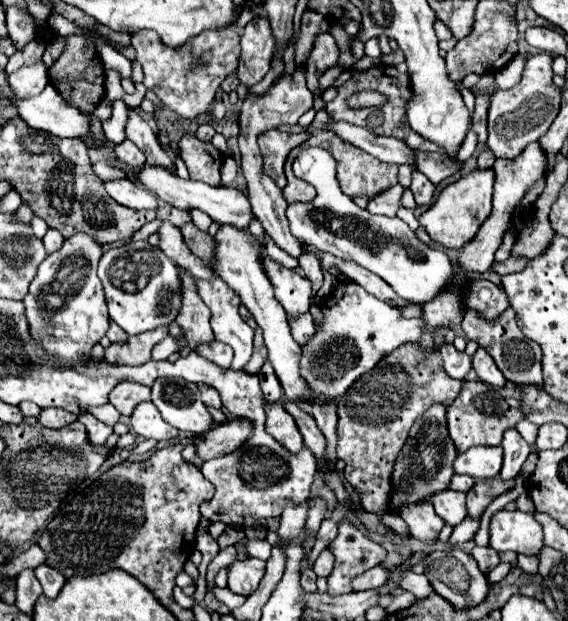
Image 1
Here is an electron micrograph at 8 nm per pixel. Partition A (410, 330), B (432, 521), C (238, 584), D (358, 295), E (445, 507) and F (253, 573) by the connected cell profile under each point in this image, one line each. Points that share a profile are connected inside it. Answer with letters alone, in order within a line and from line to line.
A D
B
C F
E

